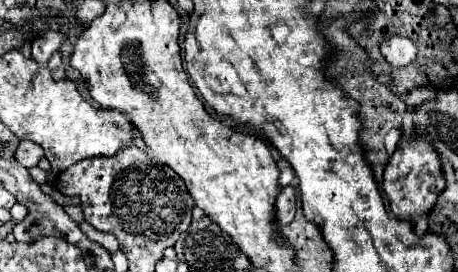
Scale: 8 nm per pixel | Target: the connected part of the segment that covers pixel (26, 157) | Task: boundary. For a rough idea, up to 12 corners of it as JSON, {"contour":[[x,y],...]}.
{"contour":[[20,141],[16,161],[26,169],[38,165],[44,149],[32,141]]}

